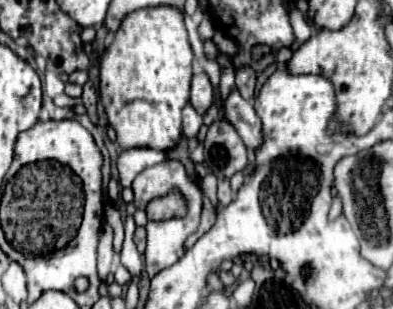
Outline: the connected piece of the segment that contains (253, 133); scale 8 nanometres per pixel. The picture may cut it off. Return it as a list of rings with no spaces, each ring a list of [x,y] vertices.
[[[233,89],[225,99],[225,119],[235,127],[235,131],[239,133],[247,147],[255,149],[255,145],[259,145],[261,137],[259,117],[253,109],[253,103],[245,101],[237,89]]]

